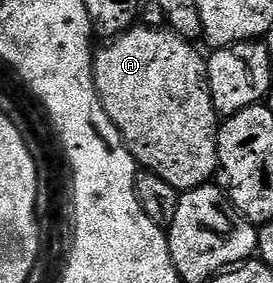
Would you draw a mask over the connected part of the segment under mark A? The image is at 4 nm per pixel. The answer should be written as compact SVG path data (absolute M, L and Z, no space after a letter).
M135 27L127 29L125 33L118 34L113 38L102 50L94 53L94 82L96 83L96 91L100 95L100 103L104 107L104 111L108 111L108 119L112 119L112 123L120 131L120 135L124 139L124 143L128 147L128 151L132 154L135 161L141 168L152 171L156 175L160 175L160 179L164 179L164 183L172 183L172 187L176 187L179 191L187 189L195 189L201 185L213 182L218 173L218 131L220 128L220 118L216 107L212 103L212 95L208 87L208 75L206 74L207 58L201 57L194 50L195 46L189 41L185 41L180 35L170 32L169 28L162 29L141 29Z

